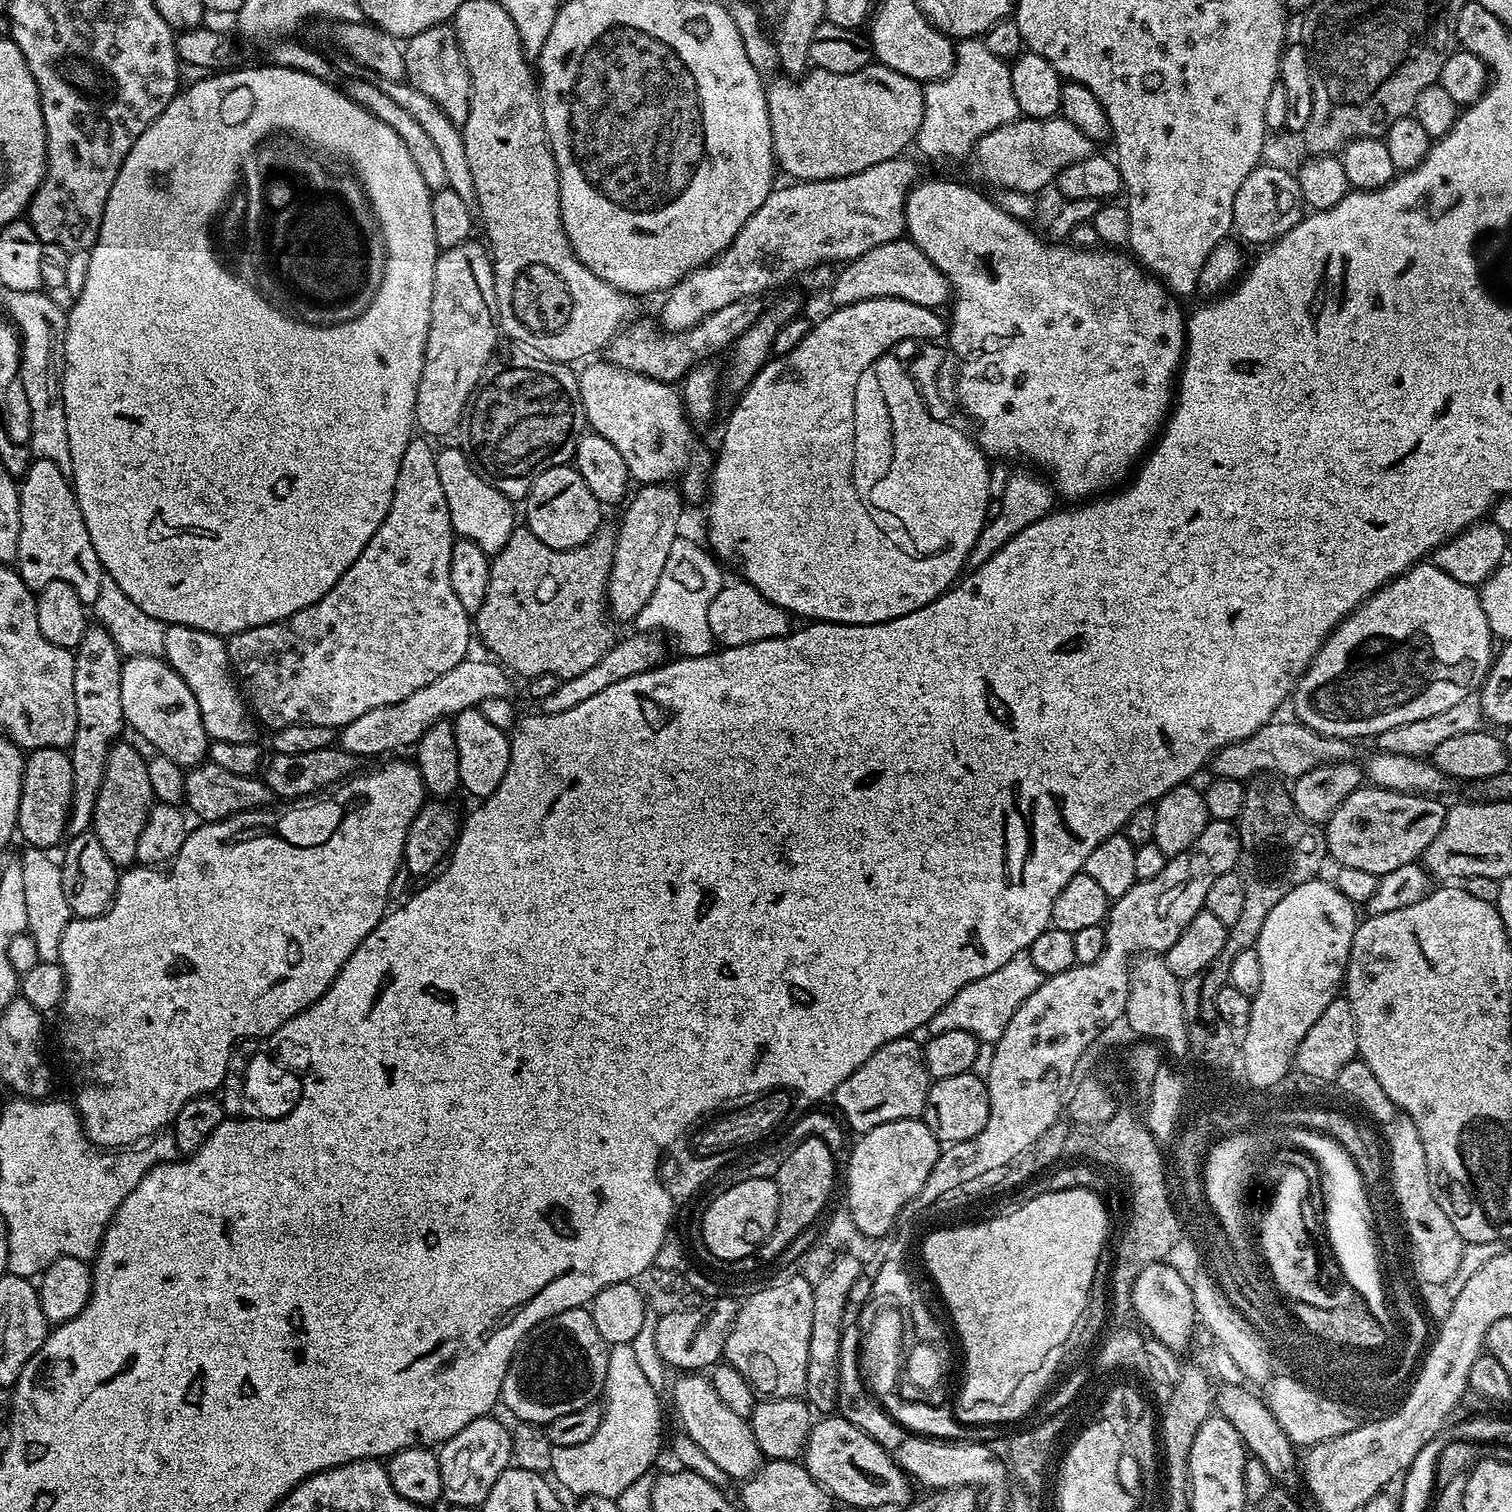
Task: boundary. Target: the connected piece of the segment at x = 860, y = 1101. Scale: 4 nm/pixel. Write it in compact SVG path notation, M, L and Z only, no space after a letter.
M903 1036L878 1046L878 1050L874 1050L874 1054L870 1054L870 1058L866 1058L850 1078L846 1078L846 1082L836 1087L834 1101L856 1134L863 1134L886 1122L923 1117L929 1083L921 1041Z

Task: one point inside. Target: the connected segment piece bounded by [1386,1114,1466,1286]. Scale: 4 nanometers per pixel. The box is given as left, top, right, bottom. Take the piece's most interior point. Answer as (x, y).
(1438, 1247)

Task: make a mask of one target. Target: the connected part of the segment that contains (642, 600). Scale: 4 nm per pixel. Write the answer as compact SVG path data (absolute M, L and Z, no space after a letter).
M671 483L645 484L635 489L627 501L628 509L620 520L620 528L615 529L616 545L614 546L614 562L608 579L608 610L617 621L635 621L636 616L650 602L650 594L654 594L654 586L658 586L658 577L662 575L662 569L666 567L666 558L670 554L670 546L678 539L676 532L680 528L680 515L686 509L686 501L680 494L679 487Z

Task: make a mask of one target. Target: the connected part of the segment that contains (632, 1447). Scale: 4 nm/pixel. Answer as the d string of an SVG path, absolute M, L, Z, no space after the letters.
M611 1345L598 1430L594 1430L594 1438L582 1442L582 1446L553 1448L550 1472L556 1475L555 1483L561 1489L564 1487L566 1491L573 1492L576 1498L617 1498L636 1478L649 1471L660 1452L658 1393L658 1388L645 1377L632 1345Z

